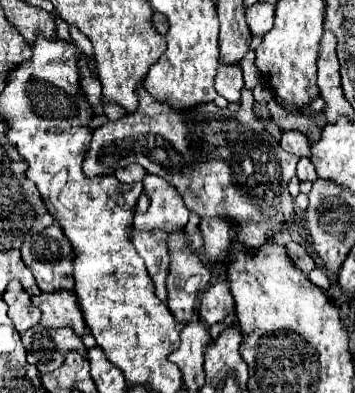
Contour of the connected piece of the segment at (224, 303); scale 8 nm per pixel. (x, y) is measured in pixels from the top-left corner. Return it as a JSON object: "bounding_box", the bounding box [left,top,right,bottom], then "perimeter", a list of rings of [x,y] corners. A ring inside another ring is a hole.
{"bounding_box":[200,284,234,326],"perimeter":[[[212,284],[204,290],[200,302],[200,318],[212,326],[224,320],[228,314],[234,314],[234,298],[228,290],[228,284]]]}

